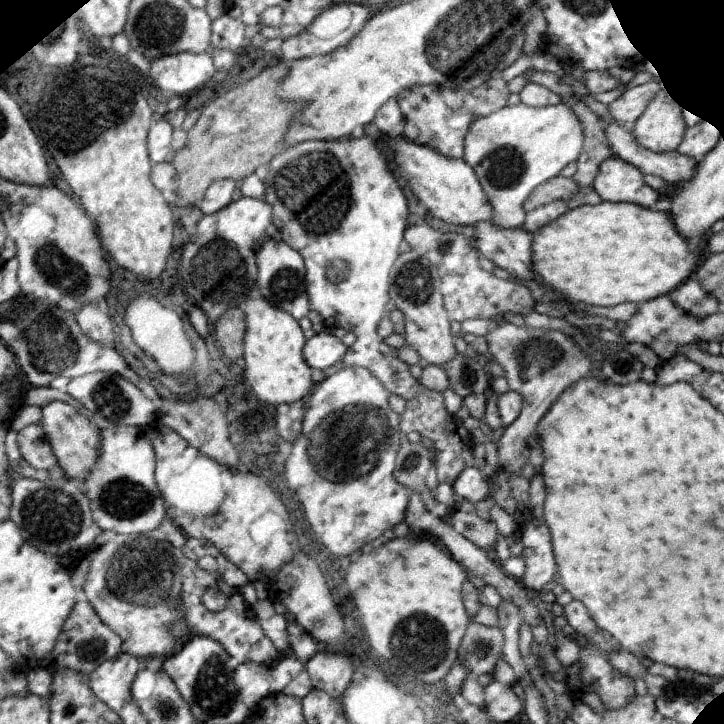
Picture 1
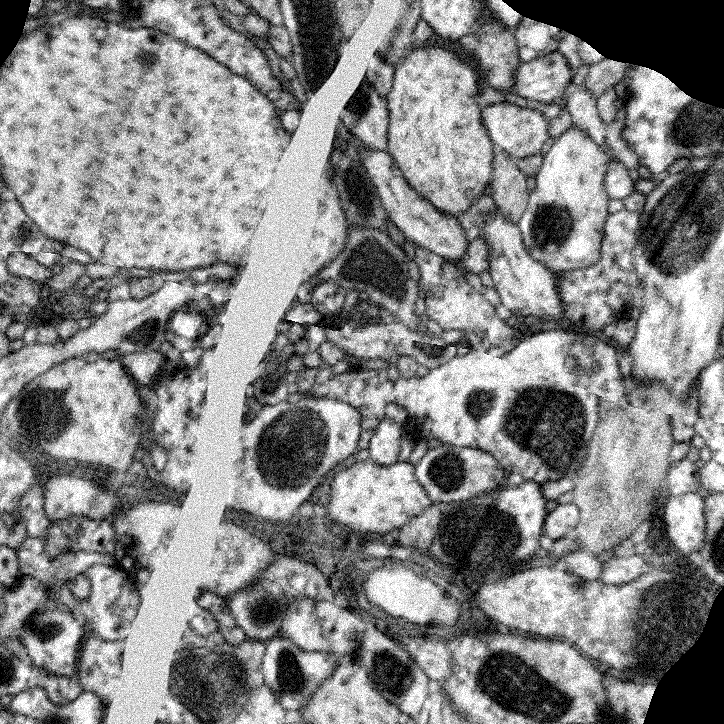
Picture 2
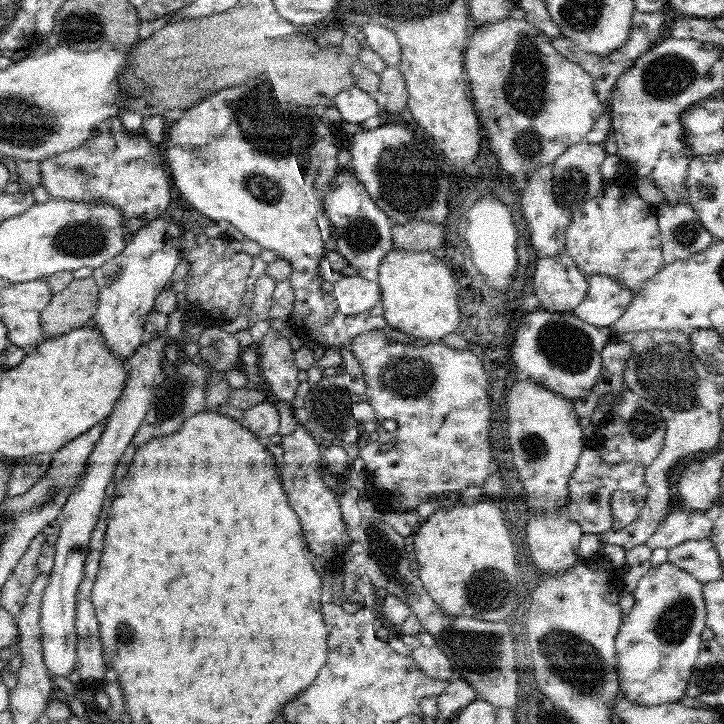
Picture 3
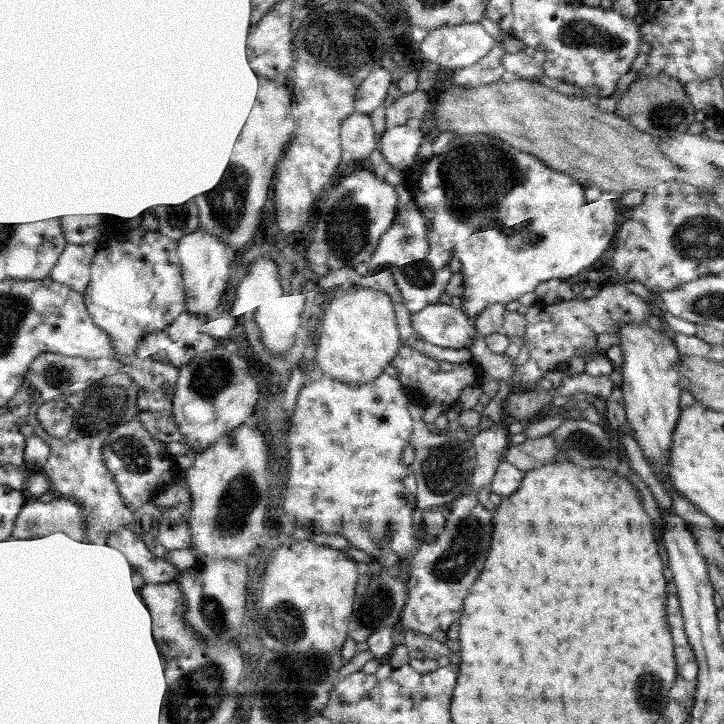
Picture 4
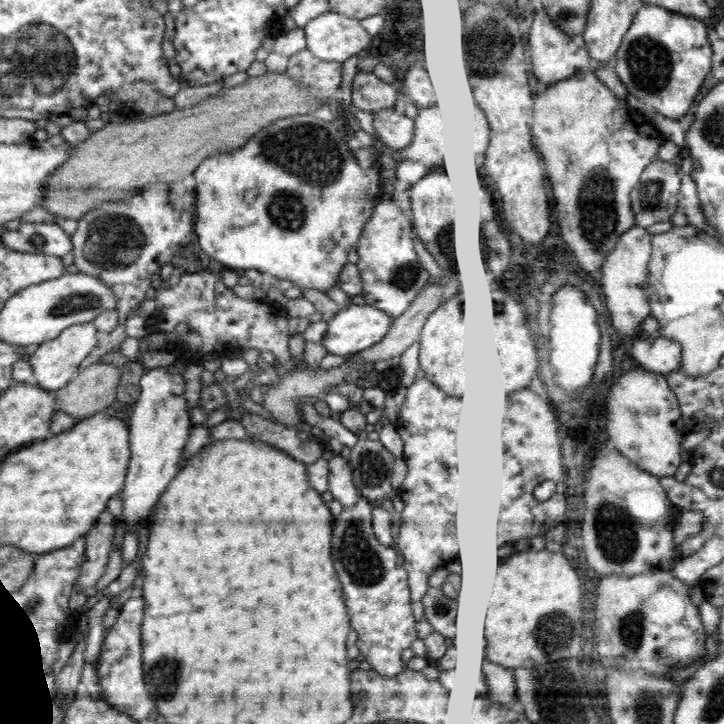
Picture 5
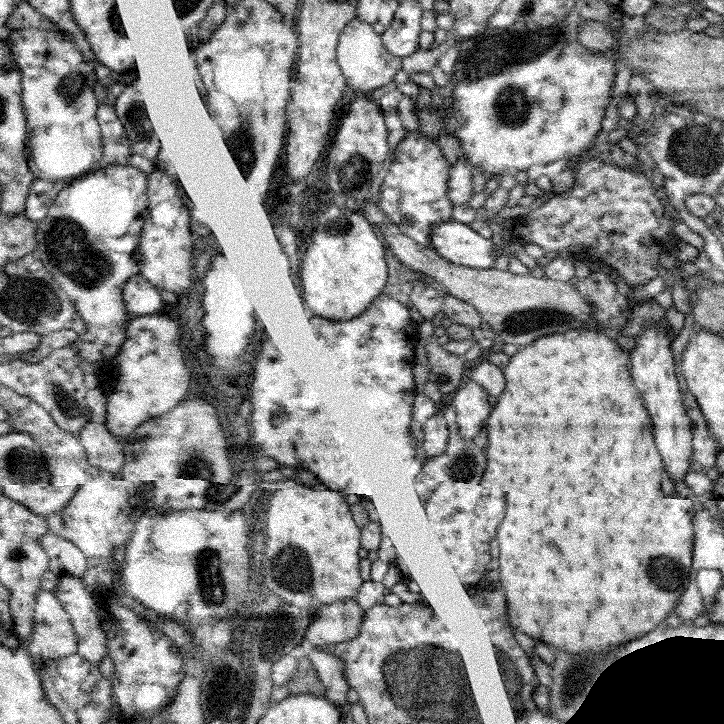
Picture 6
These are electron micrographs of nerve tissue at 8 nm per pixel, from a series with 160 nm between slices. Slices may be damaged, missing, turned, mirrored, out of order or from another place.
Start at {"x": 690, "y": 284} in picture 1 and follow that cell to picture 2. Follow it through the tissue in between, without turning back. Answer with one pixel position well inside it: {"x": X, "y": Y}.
{"x": 380, "y": 72}

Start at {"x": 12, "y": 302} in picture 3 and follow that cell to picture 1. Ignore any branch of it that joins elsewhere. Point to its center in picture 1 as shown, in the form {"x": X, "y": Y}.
{"x": 617, "y": 180}

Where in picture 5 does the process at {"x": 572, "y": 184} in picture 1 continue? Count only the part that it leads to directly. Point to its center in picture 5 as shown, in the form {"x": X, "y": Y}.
{"x": 91, "y": 391}

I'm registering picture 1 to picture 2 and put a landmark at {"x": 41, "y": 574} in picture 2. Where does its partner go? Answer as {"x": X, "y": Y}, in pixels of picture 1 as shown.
{"x": 265, "y": 686}

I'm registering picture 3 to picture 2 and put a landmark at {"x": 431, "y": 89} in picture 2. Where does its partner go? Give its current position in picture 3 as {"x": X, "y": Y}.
{"x": 28, "y": 408}

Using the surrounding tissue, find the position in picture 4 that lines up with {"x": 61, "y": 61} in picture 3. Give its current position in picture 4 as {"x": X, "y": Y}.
{"x": 692, "y": 135}

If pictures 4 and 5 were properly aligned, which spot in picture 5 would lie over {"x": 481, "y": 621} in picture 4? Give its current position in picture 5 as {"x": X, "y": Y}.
{"x": 333, "y": 619}

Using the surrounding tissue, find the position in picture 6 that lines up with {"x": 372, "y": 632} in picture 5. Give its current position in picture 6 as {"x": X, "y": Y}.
{"x": 473, "y": 540}

